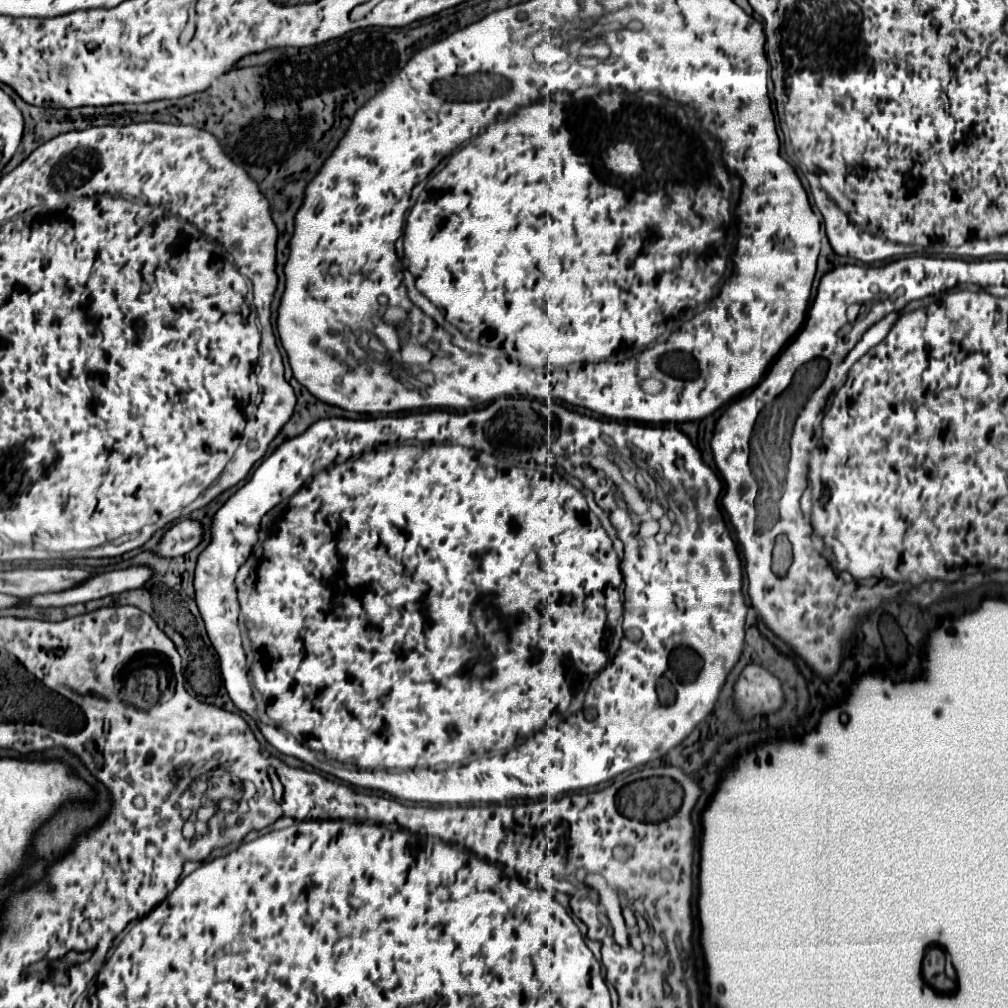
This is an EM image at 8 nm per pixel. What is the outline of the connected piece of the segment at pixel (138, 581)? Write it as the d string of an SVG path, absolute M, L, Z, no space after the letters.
M130 566L124 570L112 570L98 576L92 576L90 580L82 582L80 586L60 592L60 594L42 594L34 596L28 602L32 606L68 606L78 602L88 602L94 598L104 598L108 594L120 594L126 590L144 588L146 582L152 578L152 568L148 566Z

